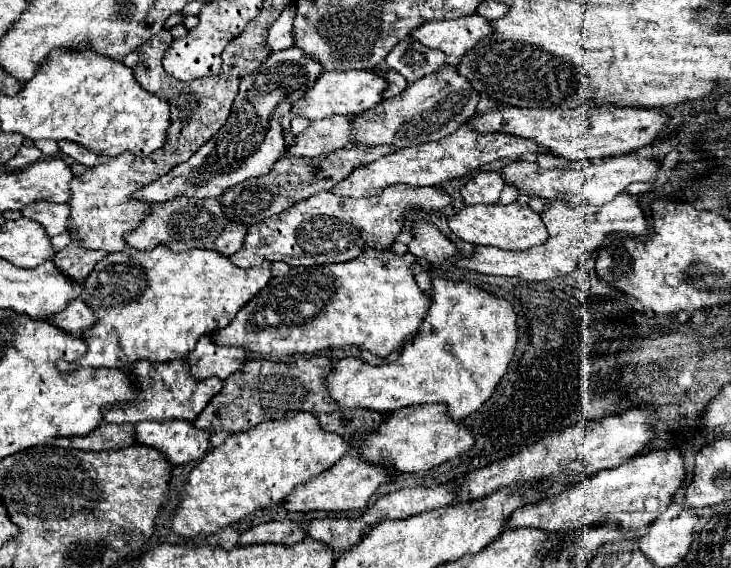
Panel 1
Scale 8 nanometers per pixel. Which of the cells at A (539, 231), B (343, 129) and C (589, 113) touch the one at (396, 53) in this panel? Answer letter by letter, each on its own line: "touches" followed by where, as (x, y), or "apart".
A: apart
B: apart
C: apart

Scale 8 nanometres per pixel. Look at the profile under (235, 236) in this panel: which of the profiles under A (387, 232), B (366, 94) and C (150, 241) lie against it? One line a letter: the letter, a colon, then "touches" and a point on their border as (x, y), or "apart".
A: touches (242, 243)
B: apart
C: touches (219, 233)

